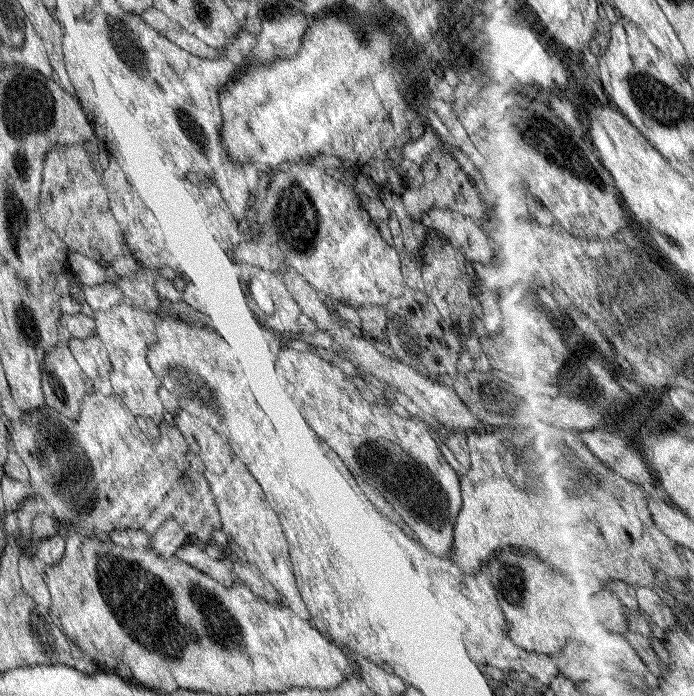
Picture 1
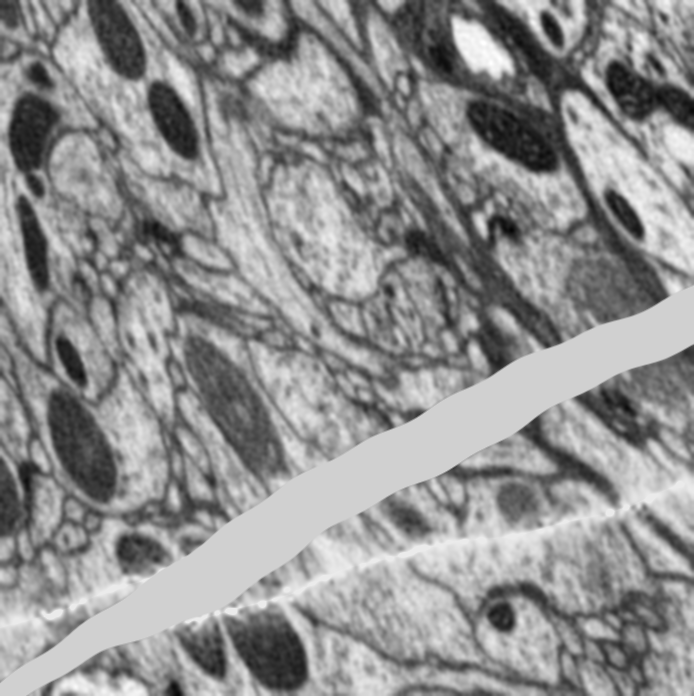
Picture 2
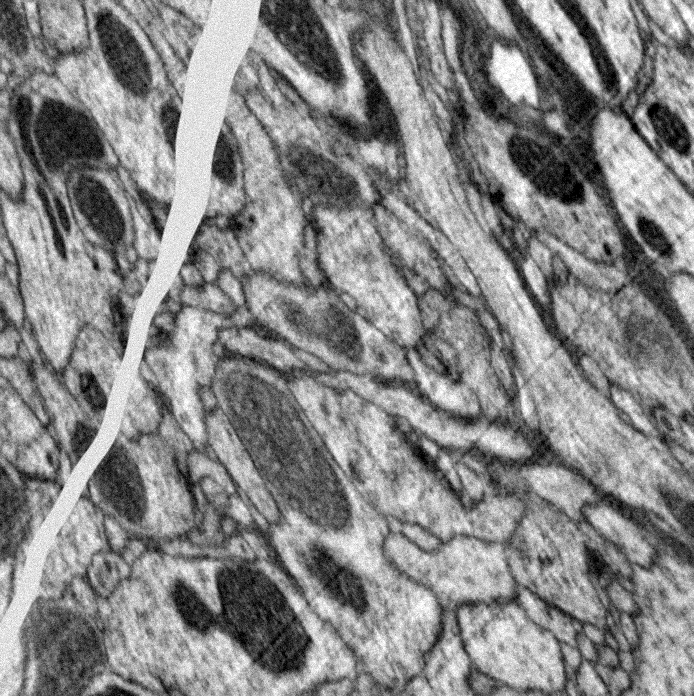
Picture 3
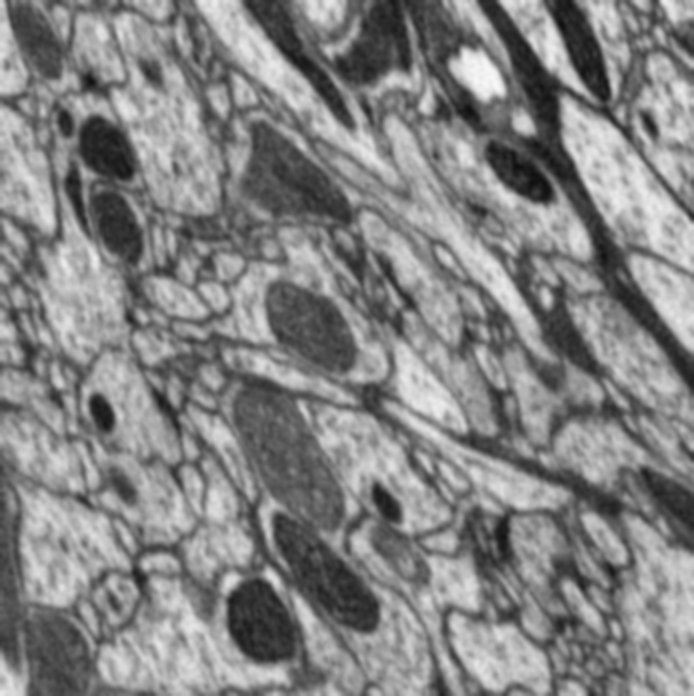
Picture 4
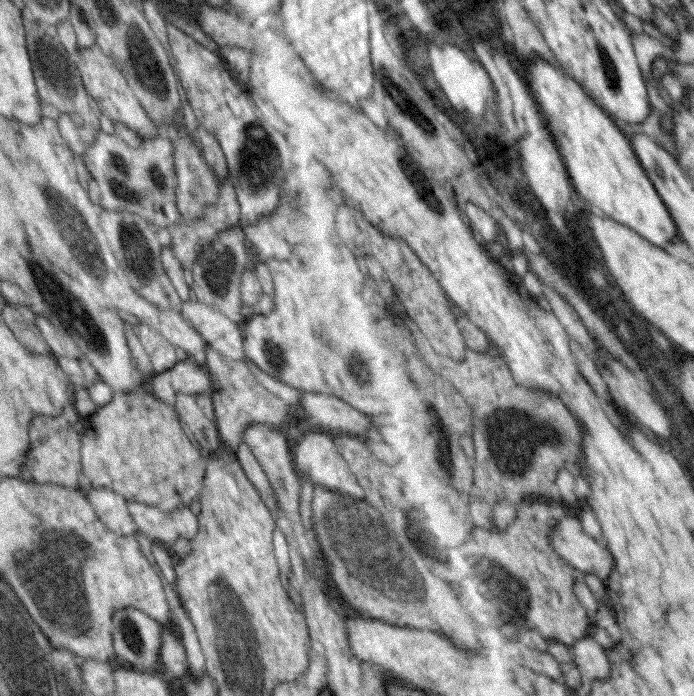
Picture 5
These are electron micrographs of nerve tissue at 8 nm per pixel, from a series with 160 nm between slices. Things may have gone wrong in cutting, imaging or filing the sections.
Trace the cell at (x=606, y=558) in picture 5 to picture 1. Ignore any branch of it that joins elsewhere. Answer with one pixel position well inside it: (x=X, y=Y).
(x=673, y=523)

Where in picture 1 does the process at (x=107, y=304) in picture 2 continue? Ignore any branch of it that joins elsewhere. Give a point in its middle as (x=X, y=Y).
(x=92, y=354)

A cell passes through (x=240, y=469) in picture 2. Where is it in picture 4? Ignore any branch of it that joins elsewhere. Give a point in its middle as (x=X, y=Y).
(x=213, y=429)

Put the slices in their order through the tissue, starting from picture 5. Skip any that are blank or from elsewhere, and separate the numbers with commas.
5, 4, 3, 2, 1

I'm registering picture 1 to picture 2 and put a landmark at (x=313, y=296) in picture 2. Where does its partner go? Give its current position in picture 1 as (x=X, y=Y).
(x=343, y=311)

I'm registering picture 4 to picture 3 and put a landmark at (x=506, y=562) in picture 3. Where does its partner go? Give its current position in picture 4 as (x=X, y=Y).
(x=498, y=559)

